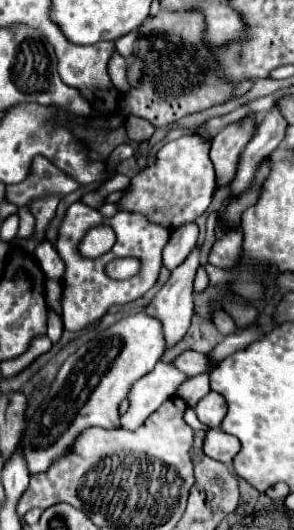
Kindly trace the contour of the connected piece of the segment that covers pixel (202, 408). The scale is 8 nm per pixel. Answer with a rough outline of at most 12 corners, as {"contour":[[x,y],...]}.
{"contour":[[210,391],[194,411],[206,427],[220,427],[226,401]]}

